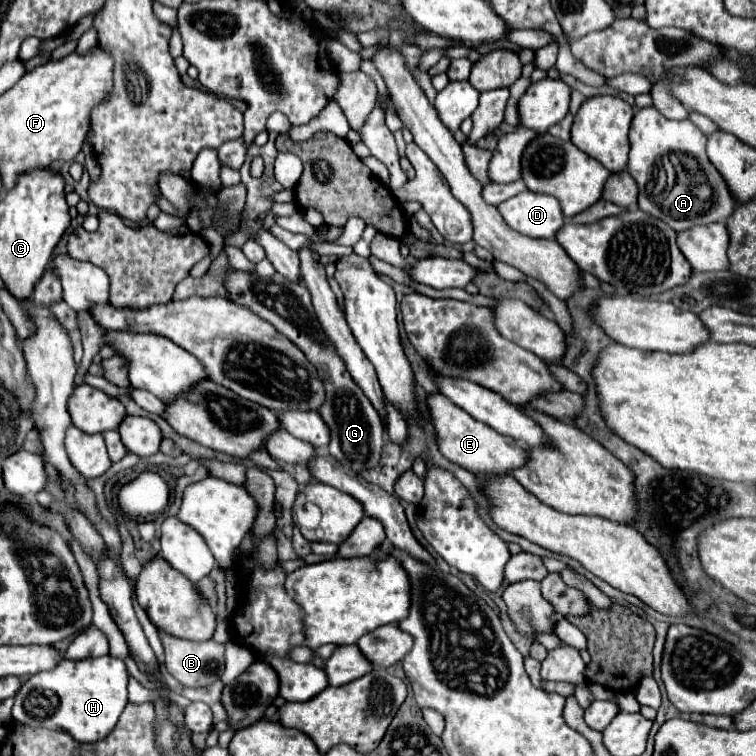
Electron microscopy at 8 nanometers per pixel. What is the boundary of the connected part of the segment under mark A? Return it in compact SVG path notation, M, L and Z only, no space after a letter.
M655 107L639 109L629 129L629 167L627 171L639 185L639 209L665 221L675 231L693 225L725 221L735 211L735 199L725 179L705 153L707 137L689 121L671 121Z

